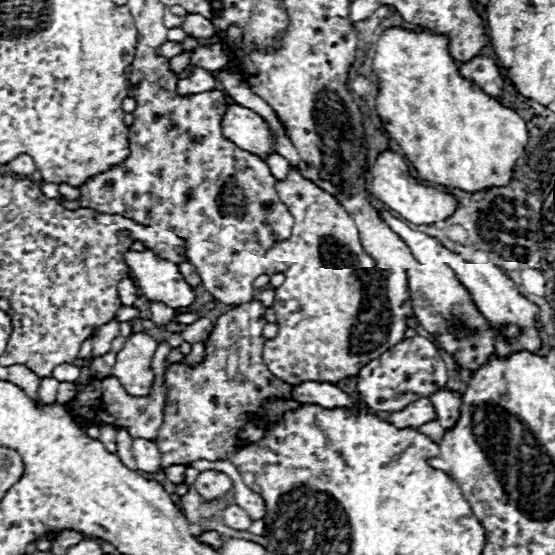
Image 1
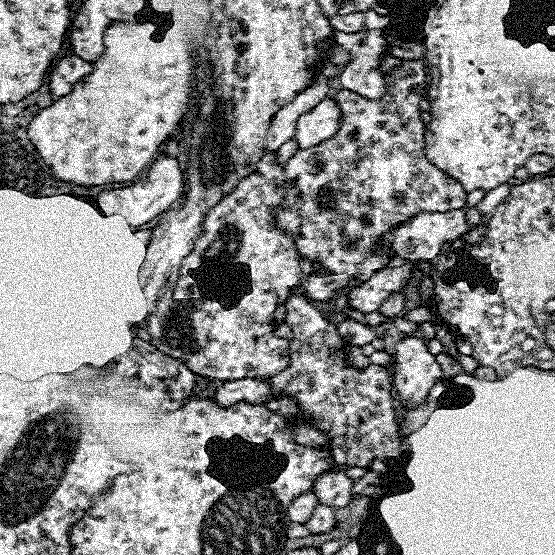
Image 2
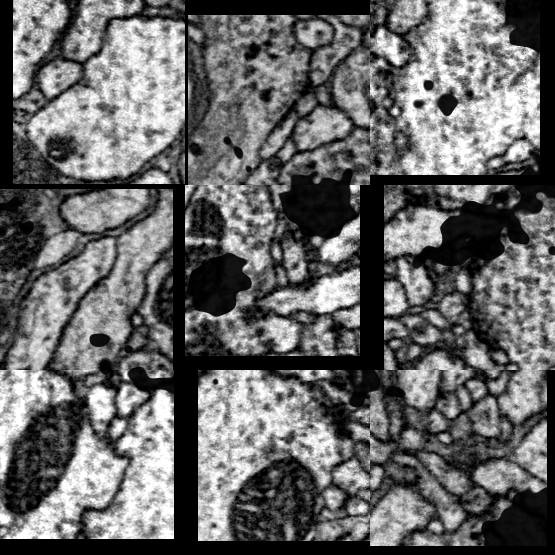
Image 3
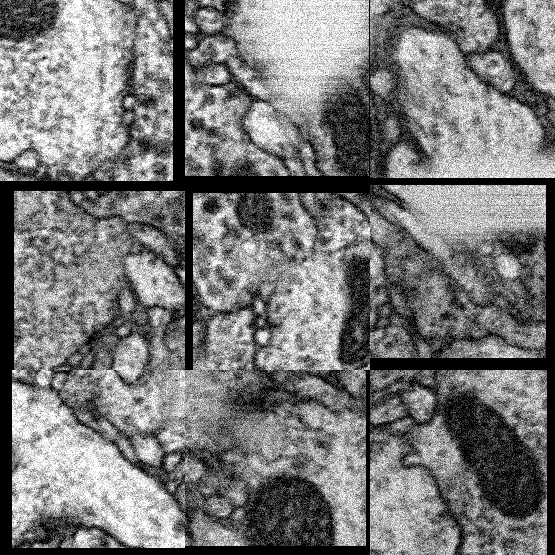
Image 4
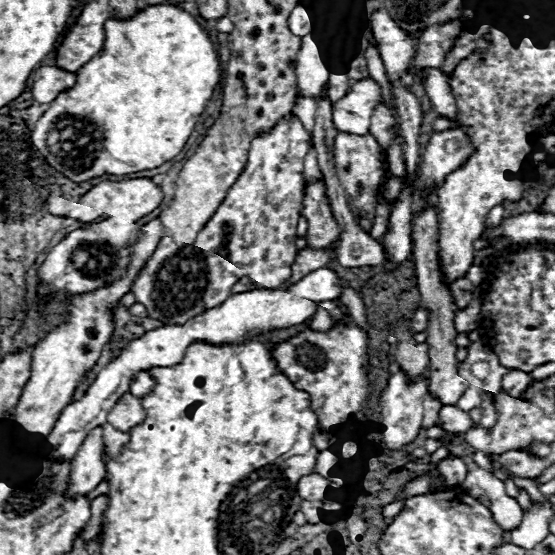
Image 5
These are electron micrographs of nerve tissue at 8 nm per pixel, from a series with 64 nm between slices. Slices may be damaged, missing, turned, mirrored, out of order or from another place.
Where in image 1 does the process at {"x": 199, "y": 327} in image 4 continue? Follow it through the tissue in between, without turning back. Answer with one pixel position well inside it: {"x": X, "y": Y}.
{"x": 199, "y": 332}

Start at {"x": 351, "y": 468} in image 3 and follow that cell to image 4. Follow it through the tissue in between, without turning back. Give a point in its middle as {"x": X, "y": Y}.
{"x": 190, "y": 469}

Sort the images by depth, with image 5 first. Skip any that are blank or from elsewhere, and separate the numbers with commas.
5, 3, 2, 1, 4

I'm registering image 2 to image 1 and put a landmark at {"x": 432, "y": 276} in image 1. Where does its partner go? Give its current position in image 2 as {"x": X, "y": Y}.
{"x": 154, "y": 270}

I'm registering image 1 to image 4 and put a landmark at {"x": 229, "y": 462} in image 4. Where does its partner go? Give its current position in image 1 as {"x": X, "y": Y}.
{"x": 249, "y": 473}

